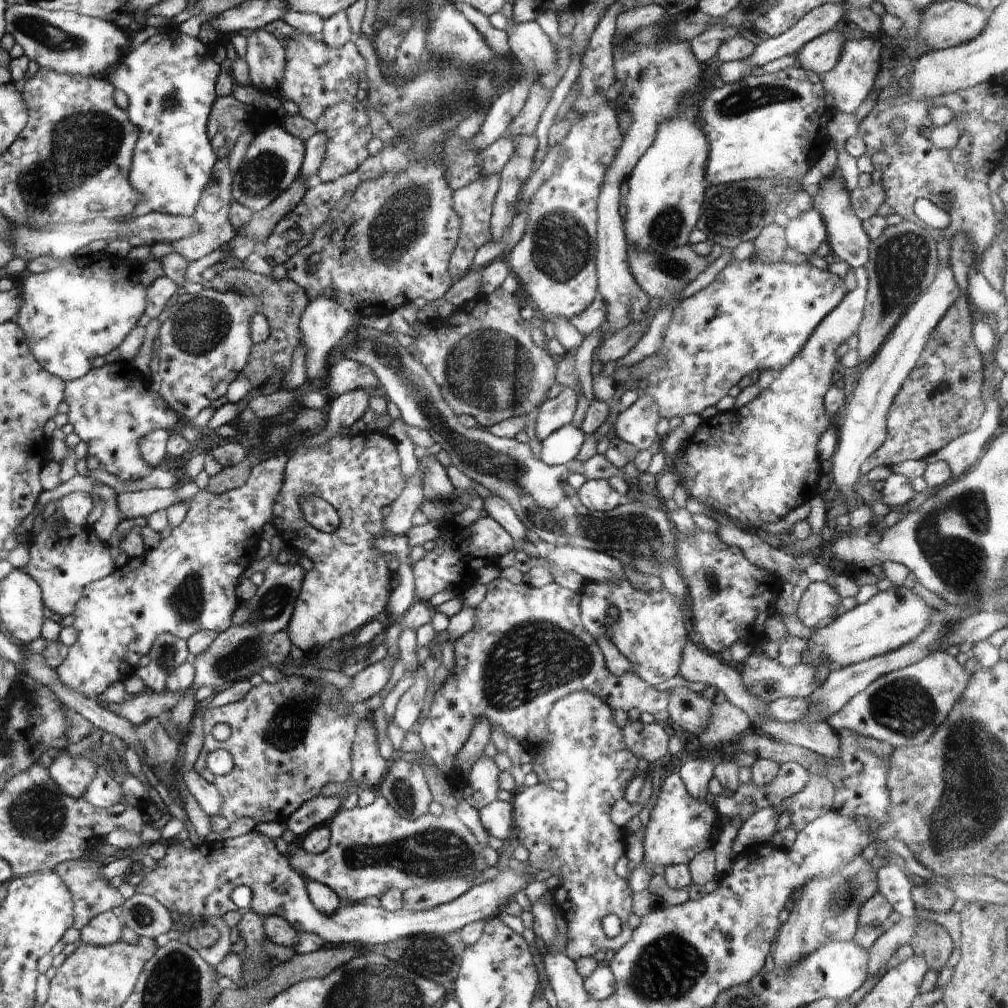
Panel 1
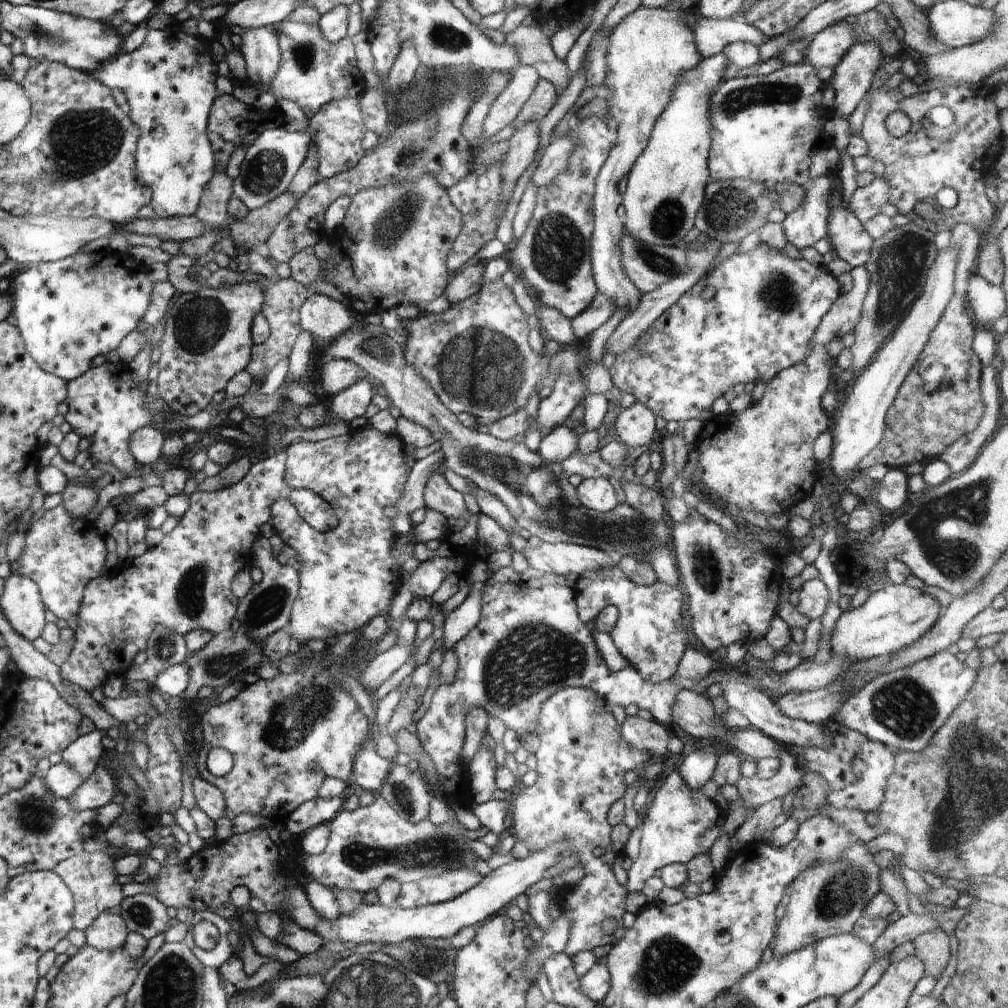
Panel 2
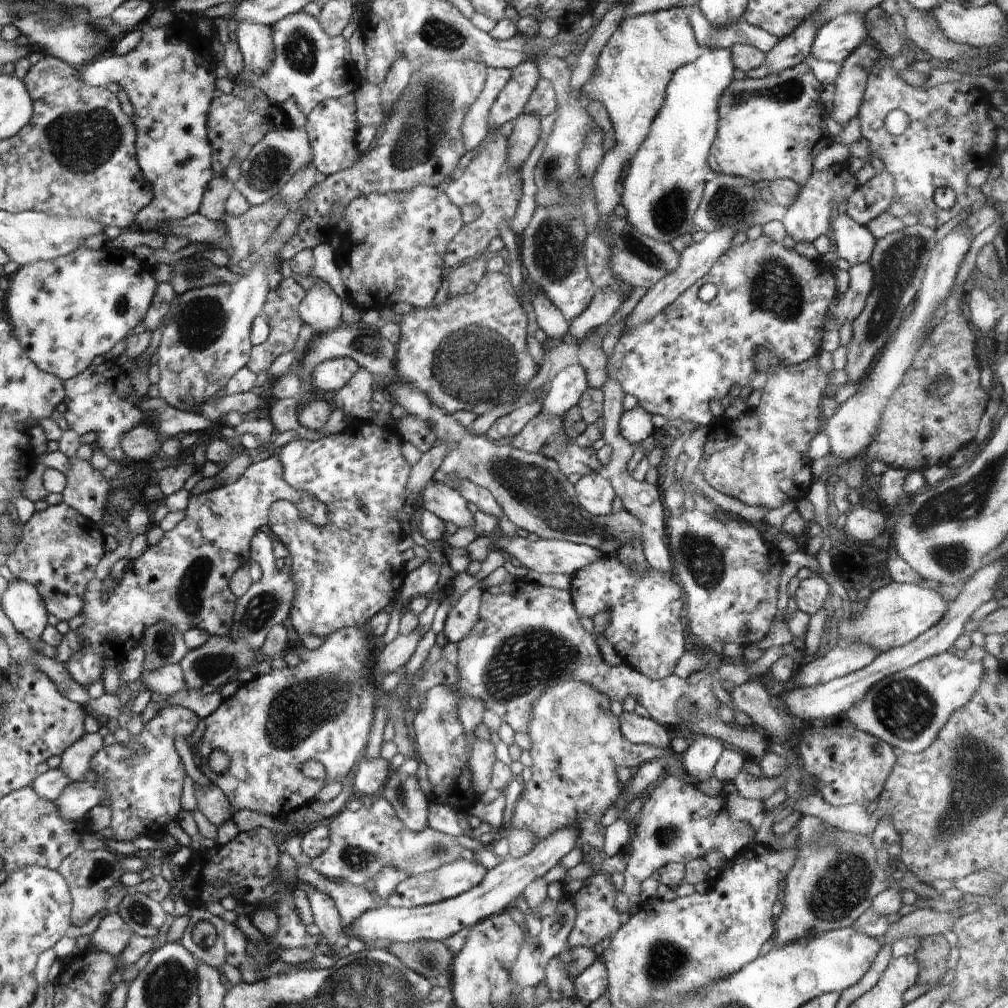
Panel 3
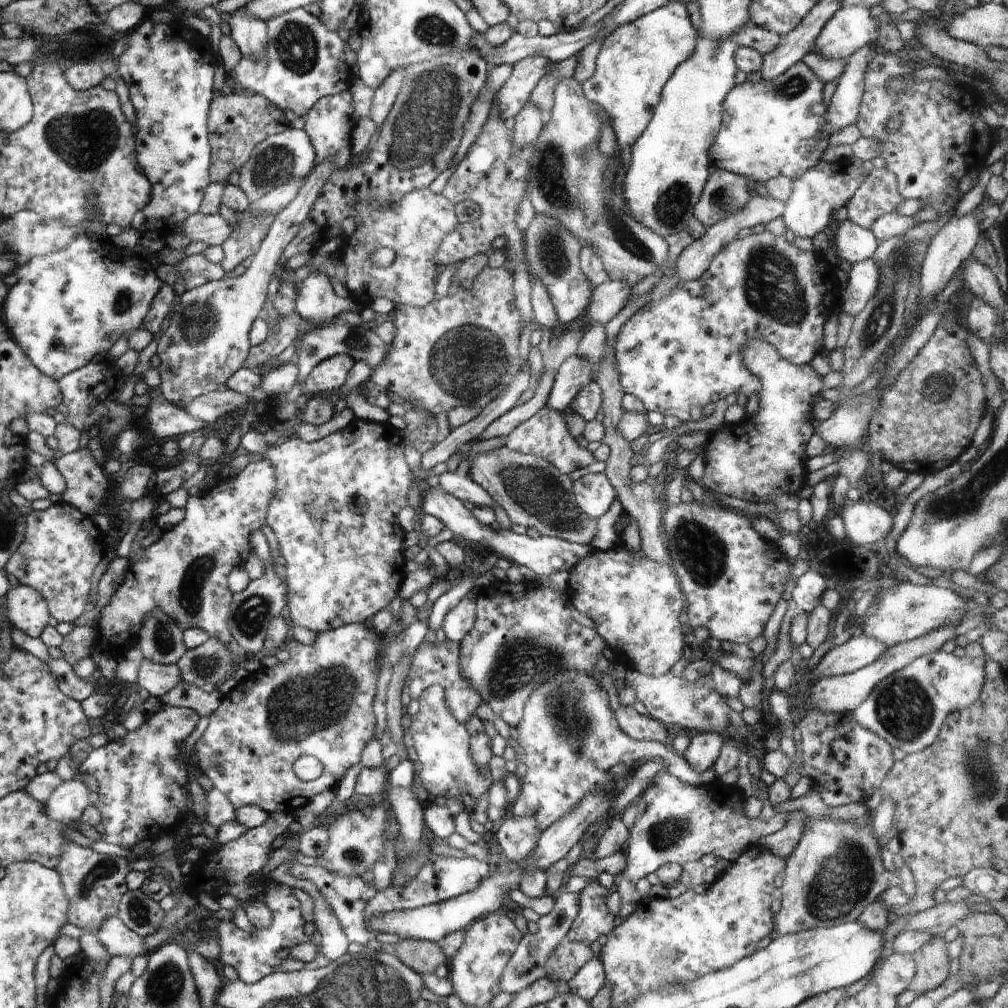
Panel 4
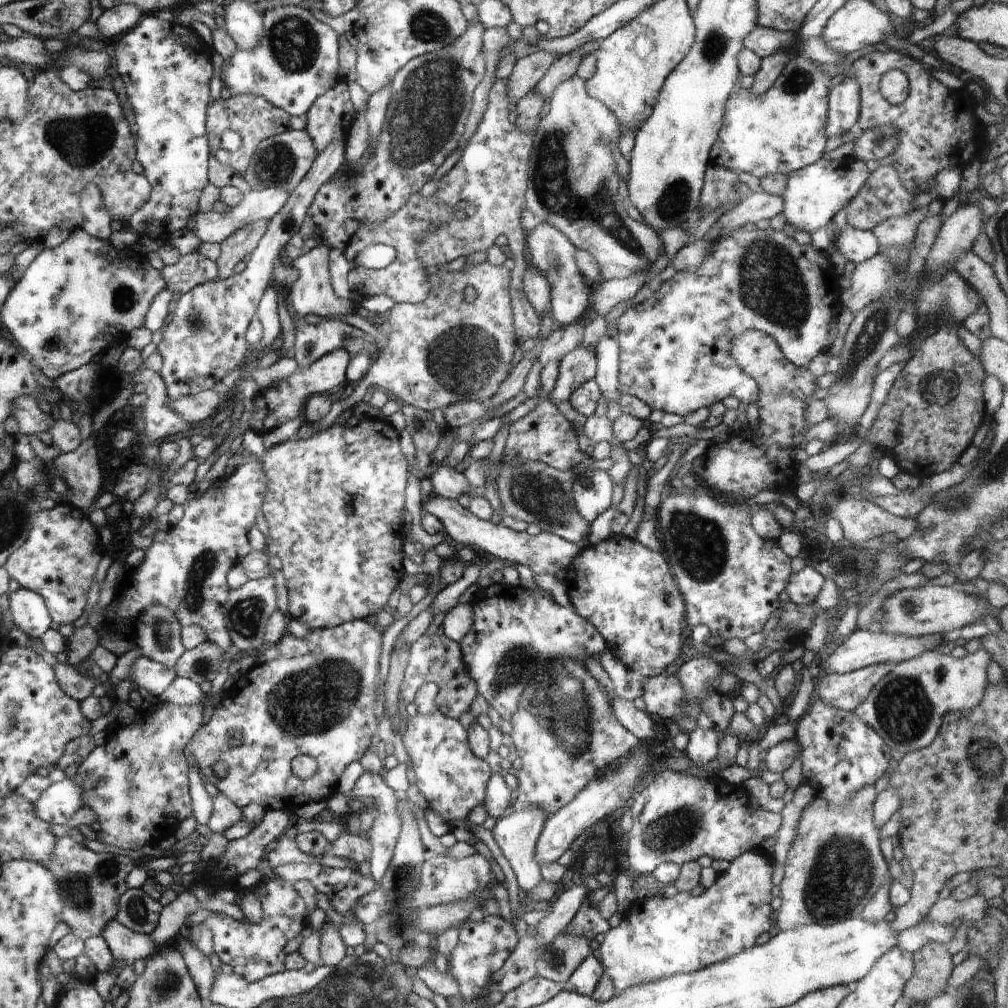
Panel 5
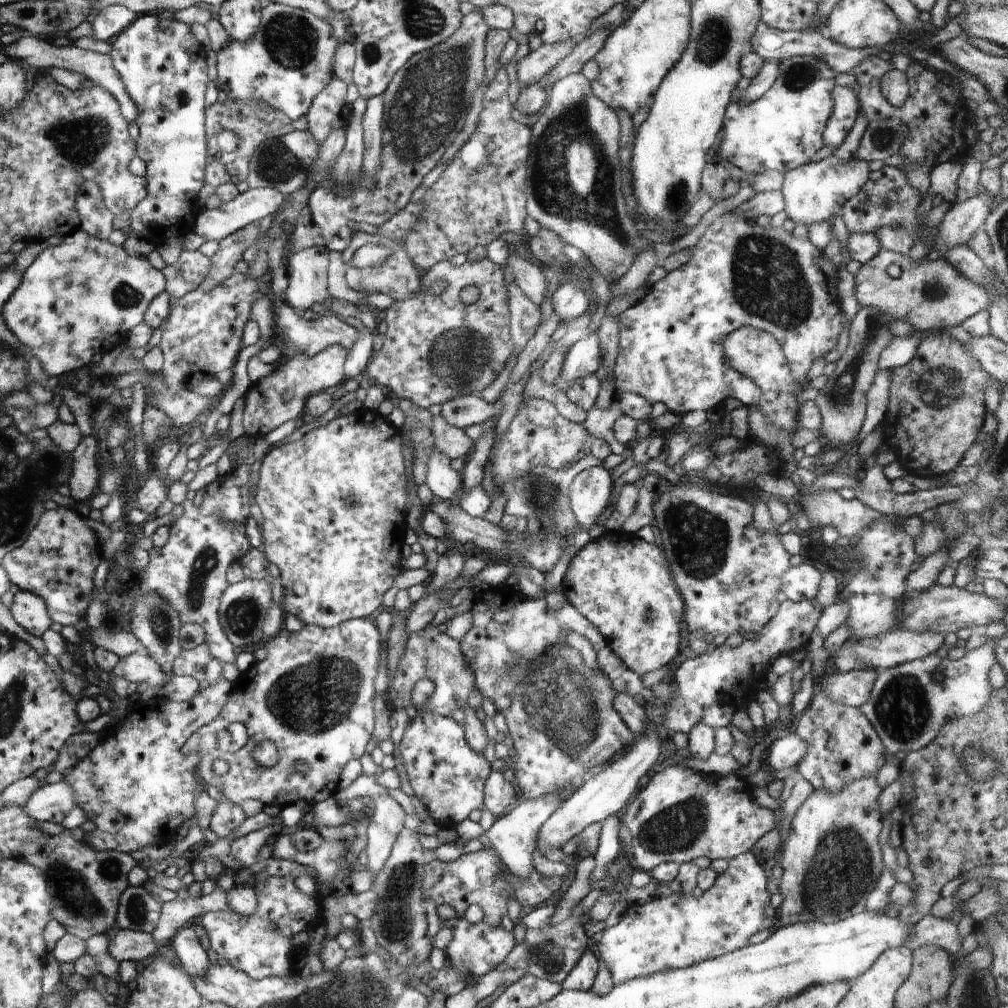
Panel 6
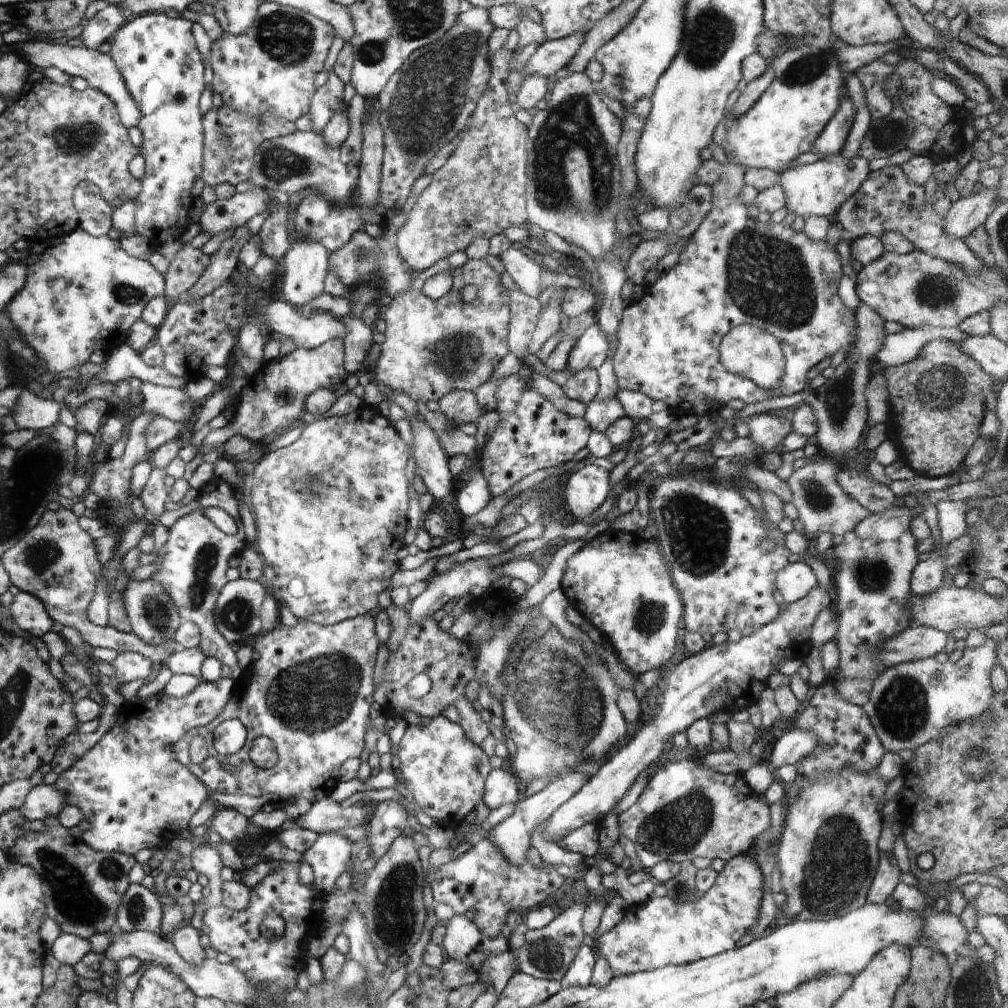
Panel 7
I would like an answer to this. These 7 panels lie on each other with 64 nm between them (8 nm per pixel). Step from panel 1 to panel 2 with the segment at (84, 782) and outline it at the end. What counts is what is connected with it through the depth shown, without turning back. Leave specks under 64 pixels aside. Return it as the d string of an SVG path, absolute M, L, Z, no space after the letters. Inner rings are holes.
M64 760L58 762L55 766L50 766L50 770L42 774L42 778L48 790L56 798L72 796L76 792L76 788L86 780Z

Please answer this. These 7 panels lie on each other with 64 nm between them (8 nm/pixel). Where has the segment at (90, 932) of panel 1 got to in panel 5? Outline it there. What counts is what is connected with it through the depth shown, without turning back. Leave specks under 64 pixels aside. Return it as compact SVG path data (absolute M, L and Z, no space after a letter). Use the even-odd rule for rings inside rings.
M112 921L101 935L115 960L133 963L135 960L148 960L158 950L152 944L150 936L133 932Z

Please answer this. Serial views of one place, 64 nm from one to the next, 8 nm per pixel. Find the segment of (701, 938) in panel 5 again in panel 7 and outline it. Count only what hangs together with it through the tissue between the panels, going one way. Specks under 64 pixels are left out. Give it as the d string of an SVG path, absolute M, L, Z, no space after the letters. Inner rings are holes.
M737 855L726 861L714 886L694 902L676 903L667 895L631 906L617 926L602 933L595 951L606 958L614 976L682 965L736 949L740 938L756 924L762 901L764 875L753 858Z

